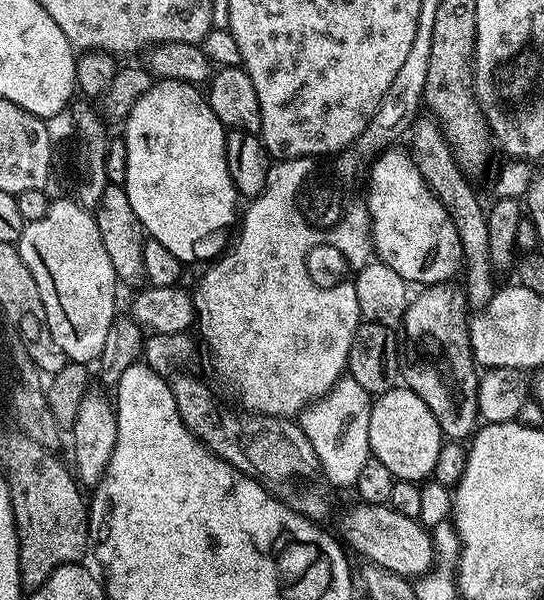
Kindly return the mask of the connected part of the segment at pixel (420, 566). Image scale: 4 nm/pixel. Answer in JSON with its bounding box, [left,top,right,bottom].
[337,503,434,578]

